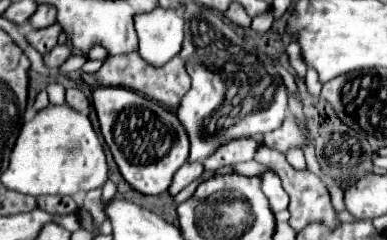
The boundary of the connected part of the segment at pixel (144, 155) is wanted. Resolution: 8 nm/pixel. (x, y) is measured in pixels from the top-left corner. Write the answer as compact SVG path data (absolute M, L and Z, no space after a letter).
M97 87L93 91L101 133L109 145L123 179L143 195L161 195L169 189L175 171L189 157L189 137L177 113L161 103L123 87Z

